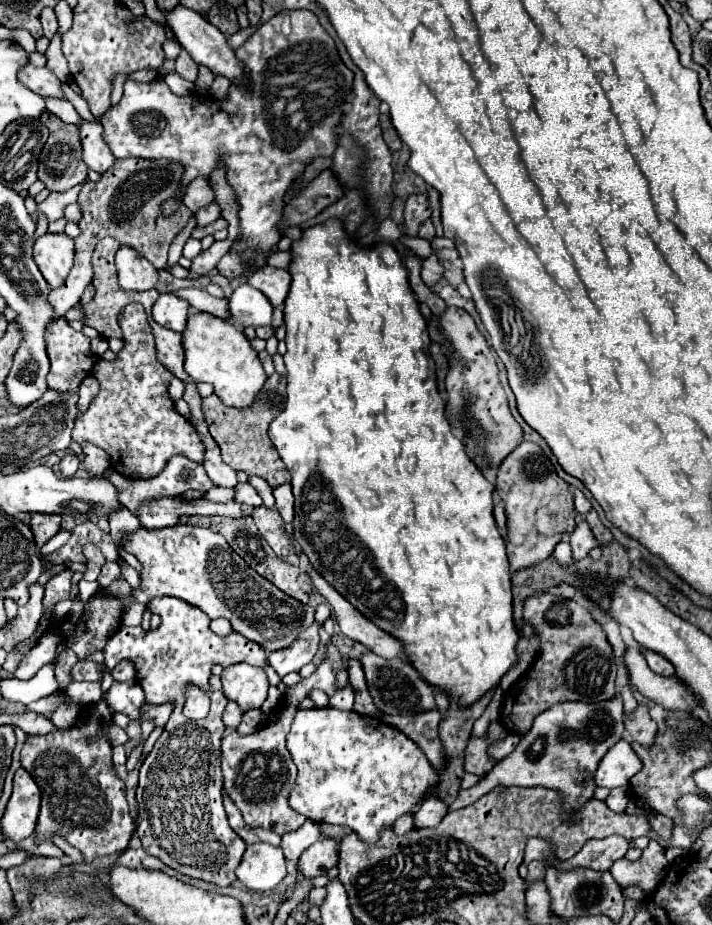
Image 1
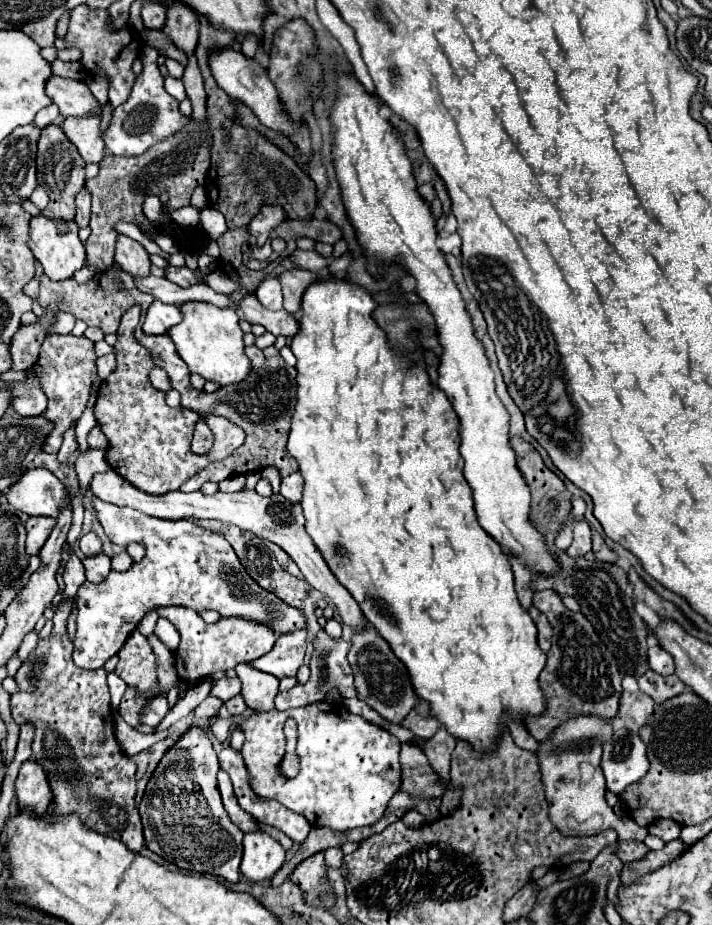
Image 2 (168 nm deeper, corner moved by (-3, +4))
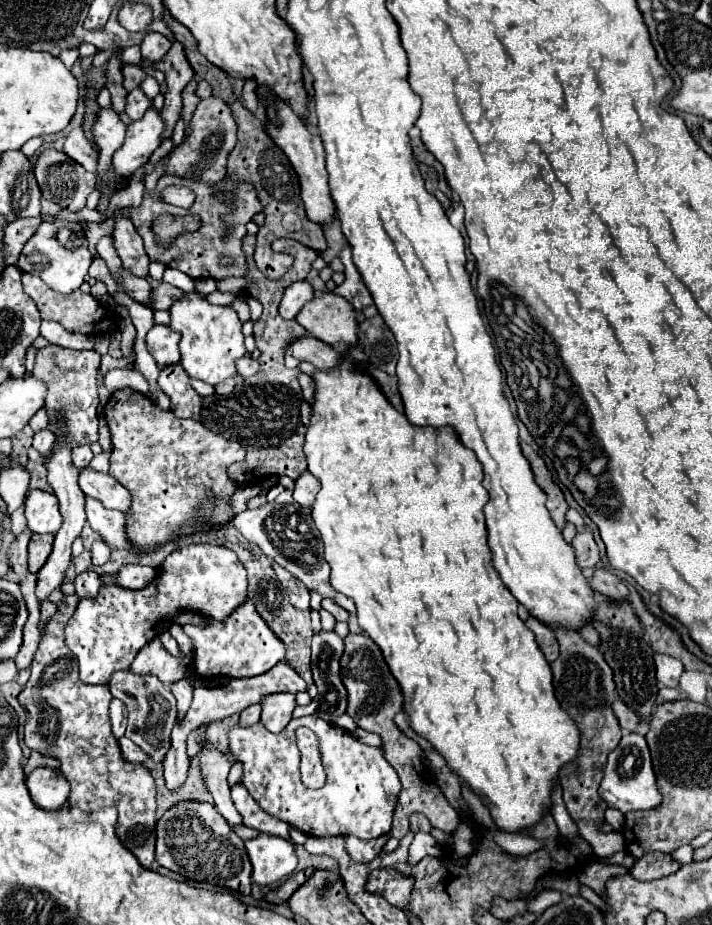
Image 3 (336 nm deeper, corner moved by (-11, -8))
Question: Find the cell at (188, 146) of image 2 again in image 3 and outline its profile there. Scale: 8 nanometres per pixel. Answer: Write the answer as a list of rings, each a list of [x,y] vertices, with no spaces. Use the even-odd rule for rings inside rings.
[[[215,96],[201,100],[191,120],[191,134],[183,140],[181,146],[169,152],[167,172],[177,176],[185,176],[185,174],[199,176],[205,182],[217,182],[221,180],[221,176],[225,176],[227,156],[233,150],[235,142],[237,142],[237,124],[233,120],[229,106]]]

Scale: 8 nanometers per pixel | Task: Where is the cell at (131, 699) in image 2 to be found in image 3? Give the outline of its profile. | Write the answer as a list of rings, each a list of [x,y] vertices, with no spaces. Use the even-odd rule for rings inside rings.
[[[123,670],[123,672],[115,672],[115,676],[111,676],[109,680],[109,690],[113,694],[113,698],[121,700],[127,706],[127,732],[125,736],[129,740],[133,740],[143,752],[147,752],[147,756],[161,764],[161,760],[165,760],[167,748],[171,744],[171,728],[175,726],[177,720],[177,706],[175,706],[175,698],[171,694],[171,690],[153,674],[135,674],[131,670]]]

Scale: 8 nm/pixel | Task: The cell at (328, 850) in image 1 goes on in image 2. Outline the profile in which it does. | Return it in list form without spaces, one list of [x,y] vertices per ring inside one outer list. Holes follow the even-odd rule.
[[[317,852],[297,864],[297,868],[291,874],[291,880],[301,886],[301,890],[307,896],[307,902],[313,906],[331,906],[333,904],[333,894],[331,886],[325,880],[327,878],[327,866],[323,860],[323,852]]]

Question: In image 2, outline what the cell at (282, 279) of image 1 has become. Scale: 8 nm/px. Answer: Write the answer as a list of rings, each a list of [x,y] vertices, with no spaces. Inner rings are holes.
[[[293,268],[293,270],[285,270],[281,274],[277,274],[277,280],[283,286],[283,308],[291,314],[299,312],[299,304],[301,304],[301,296],[305,292],[305,288],[317,278],[315,272],[309,270],[301,270],[301,268]]]

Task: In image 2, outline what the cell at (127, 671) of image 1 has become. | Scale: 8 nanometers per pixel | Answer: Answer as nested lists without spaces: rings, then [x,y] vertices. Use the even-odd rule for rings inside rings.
[[[109,672],[109,690],[111,690],[111,706],[115,710],[123,698],[123,692],[127,690],[127,684],[121,676],[117,676],[115,672]]]

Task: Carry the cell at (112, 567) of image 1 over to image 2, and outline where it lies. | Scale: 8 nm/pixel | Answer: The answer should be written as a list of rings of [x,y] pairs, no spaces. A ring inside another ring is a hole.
[[[97,554],[91,558],[83,558],[83,566],[89,582],[103,582],[111,572],[111,558],[105,554]]]

